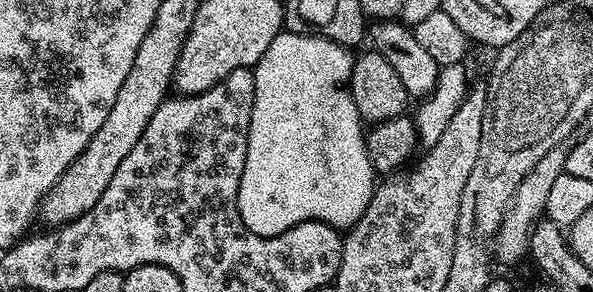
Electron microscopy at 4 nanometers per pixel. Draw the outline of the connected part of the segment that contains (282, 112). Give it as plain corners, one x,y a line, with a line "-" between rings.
281,30
266,46
266,54
256,63
254,69
254,106
250,114
250,126
248,127
248,145
246,146
246,166
242,170
242,182
238,186
238,214
242,222
254,234
259,236
277,236
302,222
317,220
323,224
337,230
347,230
353,228
362,218
366,206
370,206
370,198
376,193
378,174
372,169
370,154
366,150
365,121
360,119
358,106
354,106
352,92
348,88
348,83
352,77
352,62
354,56
343,44
335,44
333,40
328,40
324,36
304,36
300,32
290,32

